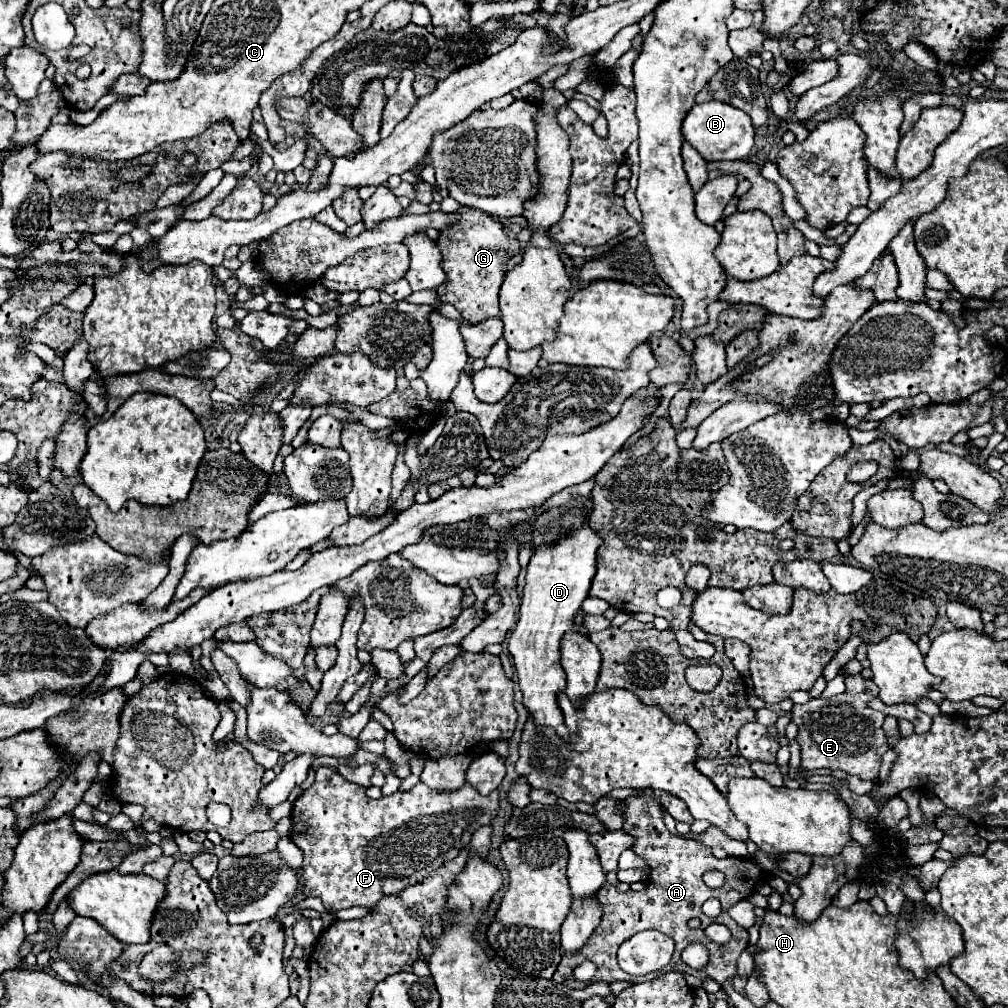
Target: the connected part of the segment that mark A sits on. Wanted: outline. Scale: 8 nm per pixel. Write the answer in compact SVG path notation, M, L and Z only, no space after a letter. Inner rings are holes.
M649 795L631 797L631 799L623 801L623 805L625 805L625 809L623 809L623 813L625 813L623 831L635 837L633 851L637 855L641 855L647 863L651 863L647 889L637 893L637 891L621 892L611 885L601 887L599 901L601 901L601 907L603 907L603 919L601 919L599 927L587 939L585 947L581 947L581 951L577 951L577 955L563 955L563 959L561 959L561 963L559 963L559 967L557 967L557 971L555 971L551 981L553 983L561 983L561 985L571 987L571 989L585 987L587 983L579 983L573 977L573 969L577 965L581 965L583 961L593 961L597 965L597 973L595 973L595 977L591 981L607 981L607 983L613 983L613 981L641 983L656 979L661 974L667 973L667 971L679 971L679 973L687 973L687 975L697 975L701 981L705 981L709 977L709 979L713 979L717 983L723 983L725 979L735 977L737 975L737 969L735 969L737 967L737 959L739 959L741 951L749 945L749 935L747 935L747 931L743 927L737 927L737 923L729 917L727 909L733 907L737 901L747 899L757 889L759 883L763 883L763 881L767 881L771 877L771 873L767 869L763 869L755 859L749 859L749 857L747 859L735 859L735 857L717 859L717 857L713 857L711 849L701 845L699 841L675 837L663 825L661 805ZM709 869L717 869L717 871L725 873L725 885L721 889L717 889L717 891L709 889L703 883L703 873L709 871ZM711 897L717 897L721 901L721 905L723 905L723 911L721 911L721 915L717 919L709 919L701 911L701 905L707 899L711 899ZM691 917L699 917L703 921L701 929L689 929L687 927L687 921ZM711 923L723 923L723 925L729 927L733 937L731 937L731 941L727 945L718 945L707 938L705 927L711 925ZM645 929L659 929L661 933L669 935L675 941L673 963L669 963L663 971L651 972L645 977L629 975L629 973L621 971L621 967L617 963L617 949L619 949L619 945L625 939L629 939L631 935L635 935L639 931L645 931ZM693 942L703 943L709 950L709 963L707 963L707 967L703 971L693 971L691 967L687 967L681 961L681 951L685 949L685 945Z

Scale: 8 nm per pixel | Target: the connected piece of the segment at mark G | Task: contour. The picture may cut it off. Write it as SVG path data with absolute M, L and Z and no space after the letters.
M461 207L461 221L455 223L451 229L443 231L437 239L437 245L443 253L443 269L447 273L449 283L445 283L439 291L443 303L451 303L461 317L469 325L477 325L485 319L499 315L499 287L505 275L505 263L513 255L521 253L519 241L507 237L501 229L501 223L489 217L483 211L473 207Z

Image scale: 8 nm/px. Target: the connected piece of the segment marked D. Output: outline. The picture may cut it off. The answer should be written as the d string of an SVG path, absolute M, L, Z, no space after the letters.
M583 525L555 545L541 547L533 553L527 565L519 621L507 641L527 713L535 725L553 727L561 739L569 737L561 707L557 703L559 693L567 687L567 677L561 667L561 639L573 629L573 619L581 609L581 603L587 599L591 581L595 577L597 549L601 543L601 537L589 525Z

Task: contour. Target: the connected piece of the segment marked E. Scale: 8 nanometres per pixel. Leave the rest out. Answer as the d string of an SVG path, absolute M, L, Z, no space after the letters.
M849 675L845 693L795 705L791 721L799 727L797 743L801 745L801 769L841 769L865 781L875 781L879 777L881 755L889 749L889 743L881 727L885 715L867 707L873 697L877 697L877 685L873 681L865 681L861 675Z

